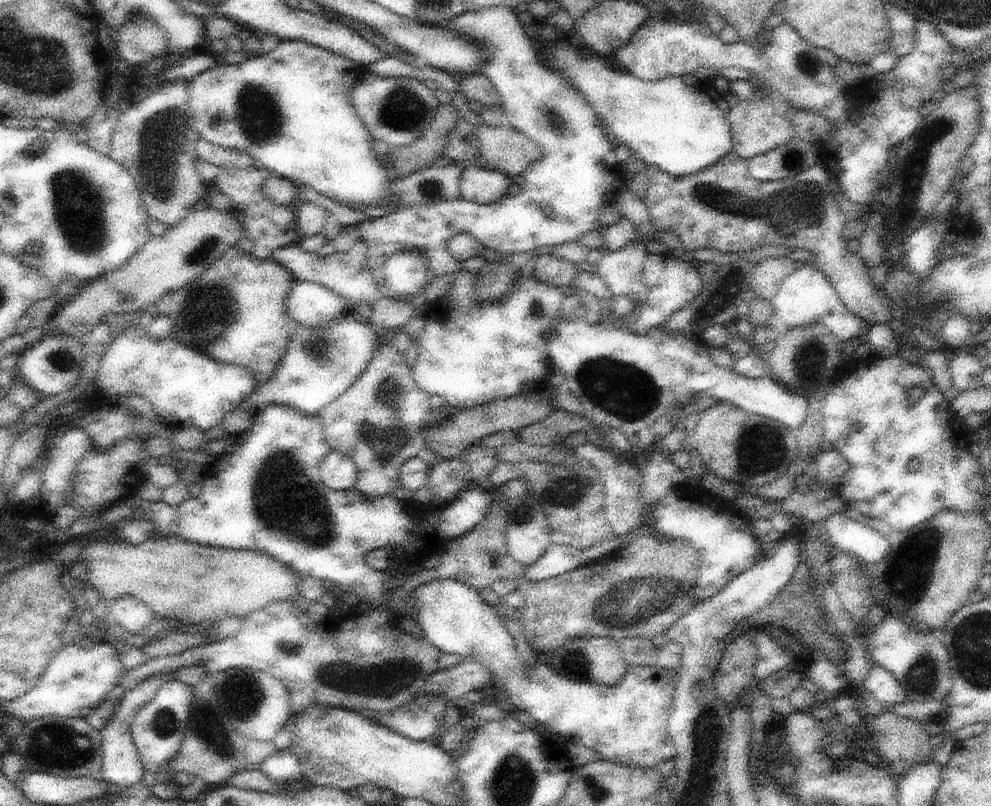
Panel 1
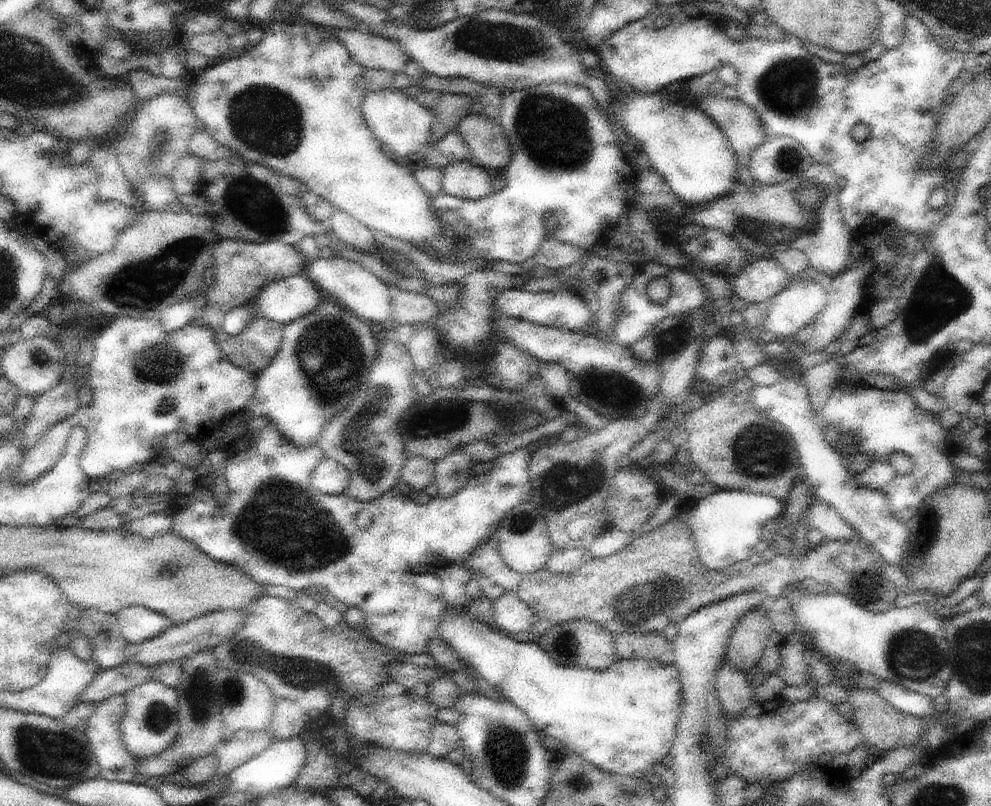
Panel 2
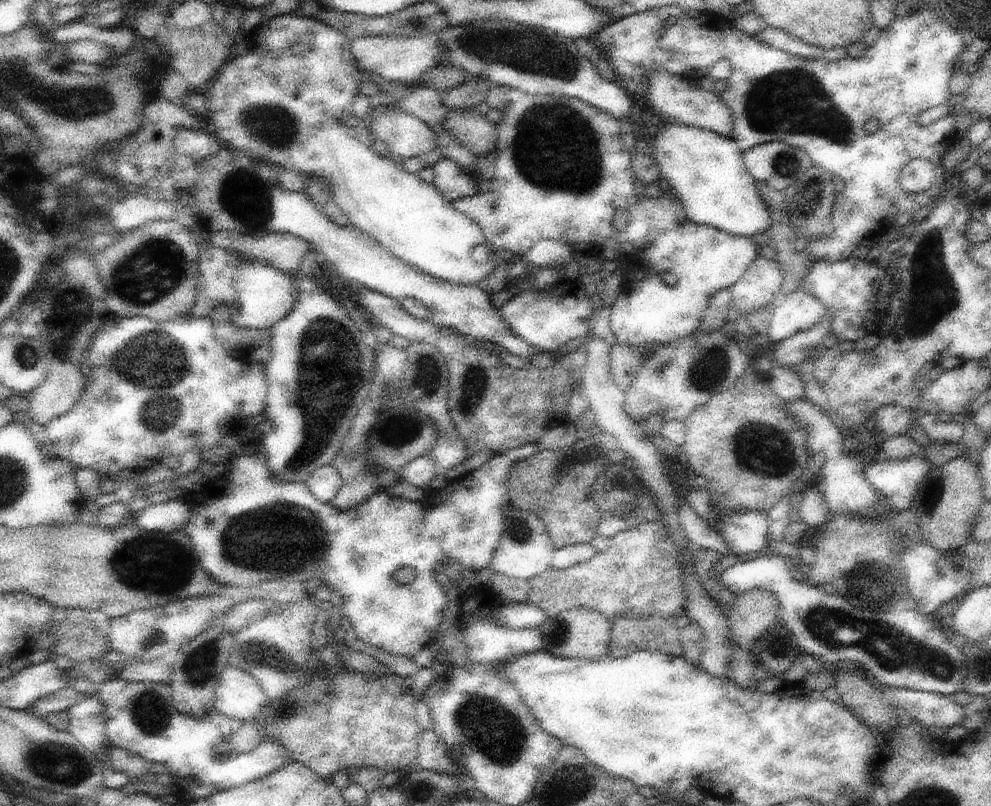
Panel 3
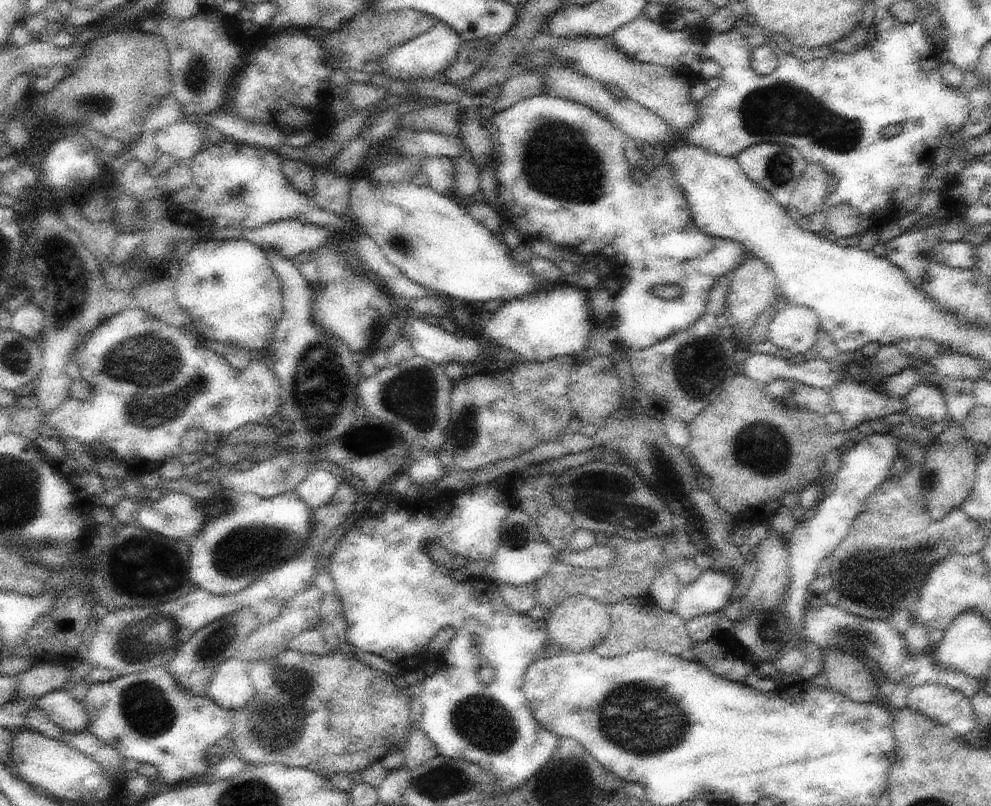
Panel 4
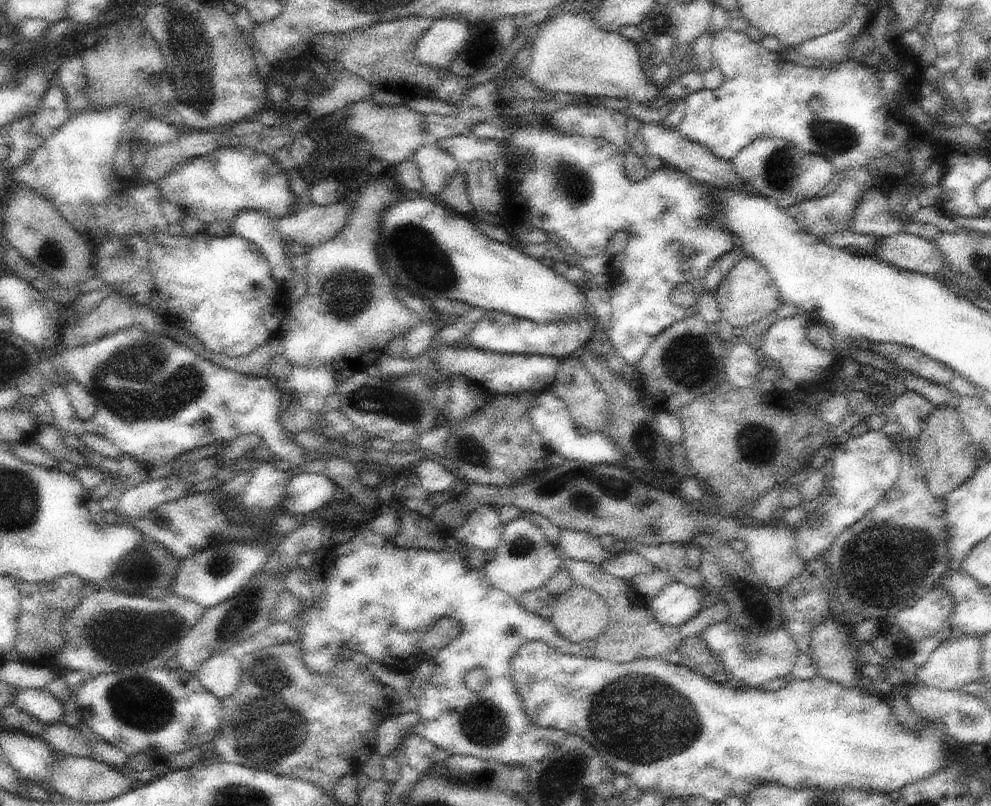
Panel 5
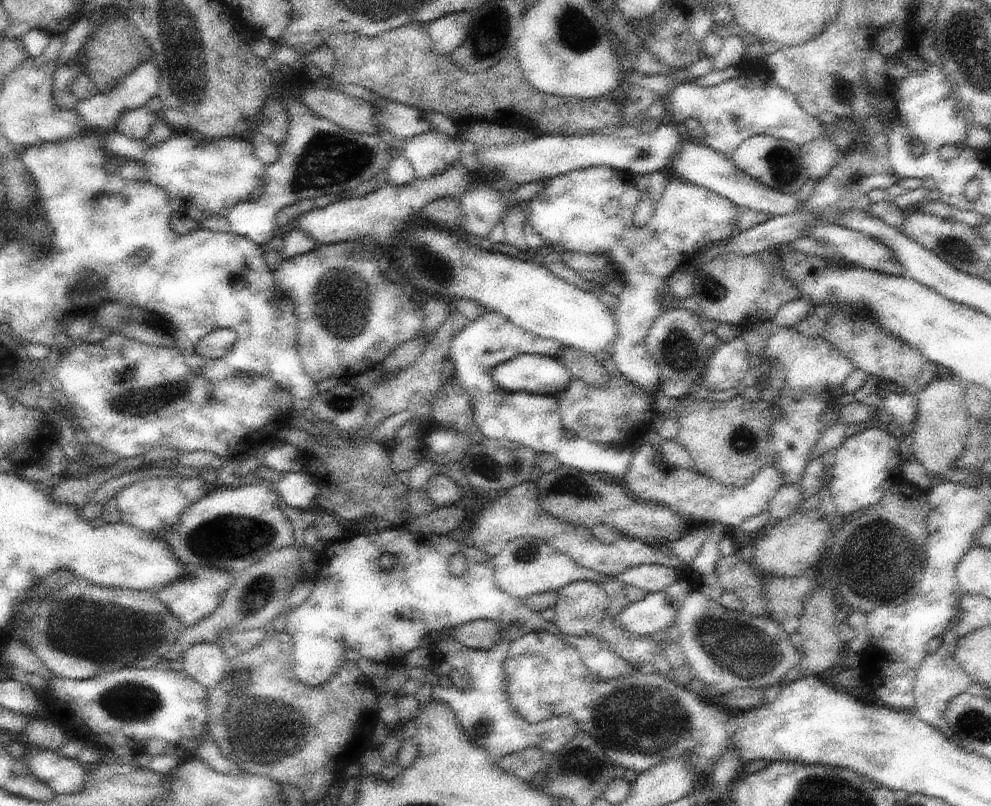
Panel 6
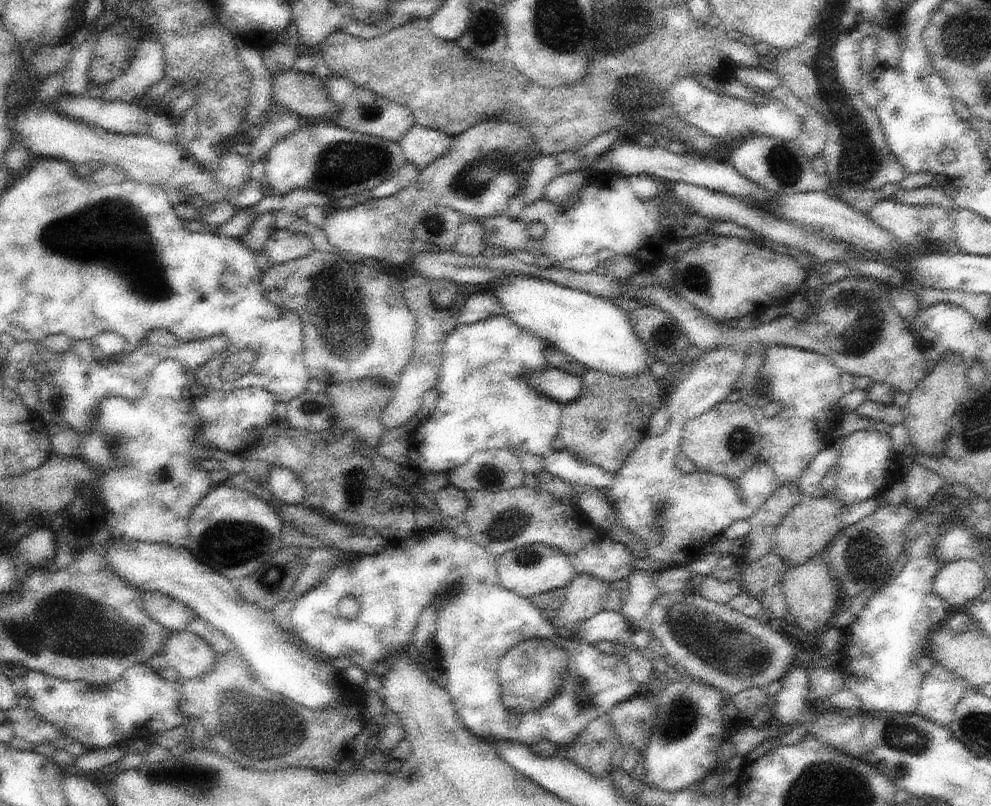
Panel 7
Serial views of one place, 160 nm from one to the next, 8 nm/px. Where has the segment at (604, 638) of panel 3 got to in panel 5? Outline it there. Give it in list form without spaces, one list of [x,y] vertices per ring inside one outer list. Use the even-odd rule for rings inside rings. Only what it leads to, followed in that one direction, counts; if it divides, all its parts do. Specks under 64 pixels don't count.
[[[574,585],[553,600],[552,622],[571,643],[600,638],[610,624],[610,611],[603,596],[581,585]]]

